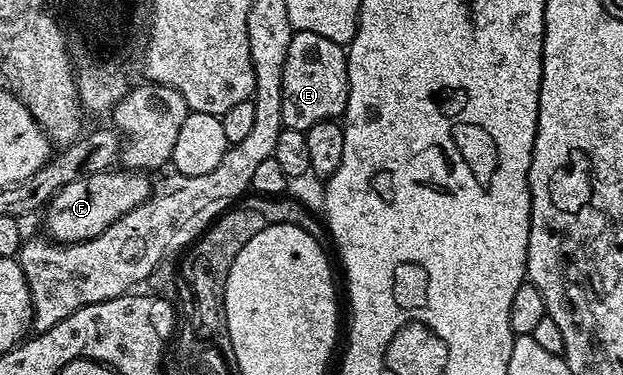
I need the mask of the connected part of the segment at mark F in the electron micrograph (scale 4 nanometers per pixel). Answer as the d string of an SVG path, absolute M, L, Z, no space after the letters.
M110 169L97 171L94 175L85 175L79 181L71 181L71 185L63 185L59 193L44 208L45 227L48 238L58 243L82 243L88 239L99 237L119 217L131 213L151 194L150 176L144 171L132 169Z

